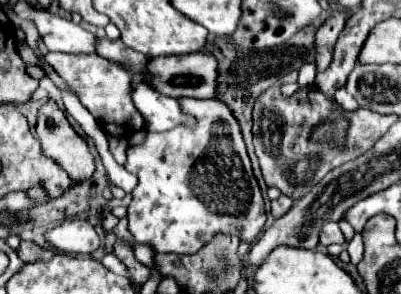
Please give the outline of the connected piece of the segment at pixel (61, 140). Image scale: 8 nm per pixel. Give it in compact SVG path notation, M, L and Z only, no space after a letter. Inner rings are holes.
M49 99L39 109L35 133L37 133L37 139L39 139L41 149L45 151L45 155L49 155L49 159L57 161L57 165L61 165L61 169L65 173L69 173L71 179L75 179L75 181L87 181L87 179L91 179L91 175L95 173L95 159L93 159L89 147L87 147L87 155L83 155L83 151L85 151L83 139L75 133L75 129L71 127L71 123L67 121L67 117L63 115L63 111L57 107L55 101Z

